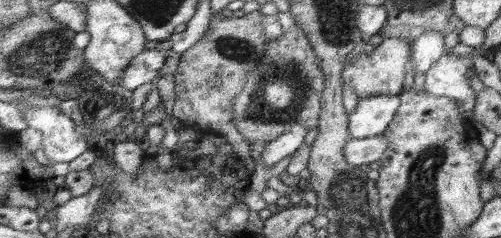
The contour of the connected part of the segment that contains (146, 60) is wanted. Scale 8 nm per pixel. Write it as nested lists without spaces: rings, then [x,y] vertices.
[[[155,49],[140,52],[140,55],[131,61],[131,66],[124,70],[123,78],[120,79],[118,86],[134,91],[142,84],[154,83],[165,64],[165,58],[165,52],[158,52]]]

